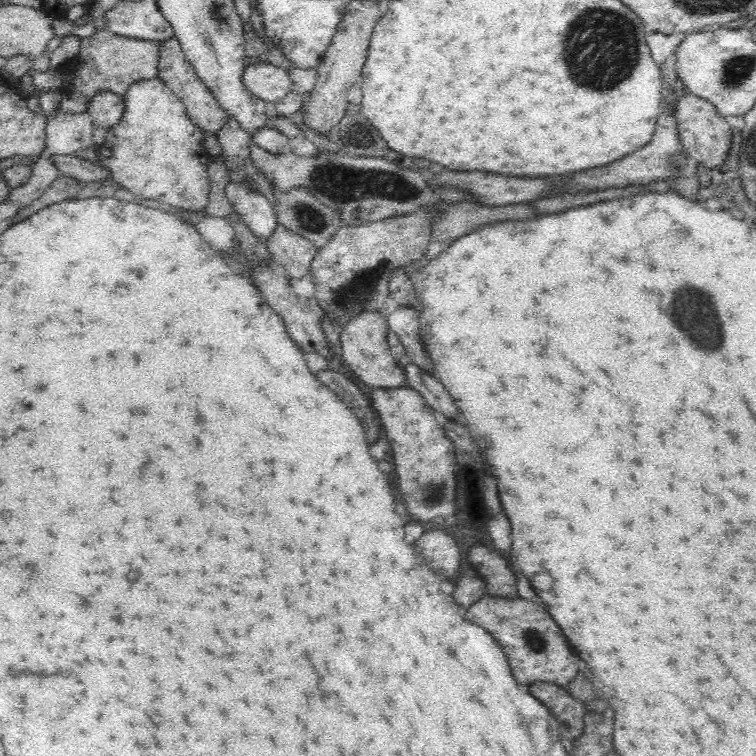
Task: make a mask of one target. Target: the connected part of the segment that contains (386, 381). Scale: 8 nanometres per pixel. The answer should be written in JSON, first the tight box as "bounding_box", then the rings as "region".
{"bounding_box":[340,309,406,388],"region":[[[378,309],[363,310],[356,313],[343,324],[340,333],[340,350],[342,360],[348,364],[354,374],[374,388],[398,388],[406,386],[406,375],[403,365],[395,361],[388,344],[389,324],[387,313]]]}

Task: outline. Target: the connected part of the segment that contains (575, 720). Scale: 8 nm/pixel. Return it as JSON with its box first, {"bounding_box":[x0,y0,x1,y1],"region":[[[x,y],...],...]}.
{"bounding_box":[528,683,585,740],"region":[[[532,683],[528,686],[534,698],[544,703],[550,712],[559,719],[559,730],[562,738],[575,740],[582,736],[585,728],[585,705],[575,699],[566,689],[560,685],[551,683]]]}

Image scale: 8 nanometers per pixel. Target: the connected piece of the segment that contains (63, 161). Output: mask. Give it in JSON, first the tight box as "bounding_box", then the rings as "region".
{"bounding_box":[49,154,111,181],"region":[[[53,154],[49,156],[49,159],[53,162],[54,166],[59,168],[61,175],[66,174],[76,181],[102,181],[105,176],[111,176],[107,168],[88,159],[80,158],[78,155]]]}

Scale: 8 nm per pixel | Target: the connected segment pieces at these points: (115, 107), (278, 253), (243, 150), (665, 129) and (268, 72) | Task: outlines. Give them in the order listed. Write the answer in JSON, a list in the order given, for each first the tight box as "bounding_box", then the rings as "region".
[{"bounding_box":[86,91,125,128],"region":[[[101,91],[92,98],[86,112],[96,127],[114,128],[122,122],[125,112],[124,97],[112,91]]]},{"bounding_box":[267,223,319,279],"region":[[[280,223],[271,232],[267,242],[273,262],[285,266],[289,278],[300,279],[308,273],[319,249],[313,242]]]},{"bounding_box":[216,115,253,170],"region":[[[227,115],[227,121],[223,129],[218,131],[216,135],[219,144],[223,148],[220,158],[223,160],[223,164],[228,166],[228,170],[232,166],[236,166],[240,161],[226,161],[226,159],[238,160],[249,156],[250,146],[253,143],[252,135],[232,115]]]},{"bounding_box":[562,100,685,192],"region":[[[665,100],[657,120],[657,127],[652,138],[638,150],[625,154],[622,158],[607,165],[597,166],[592,169],[582,169],[576,174],[572,174],[567,182],[566,188],[562,192],[584,192],[594,190],[606,190],[620,188],[636,184],[642,188],[649,183],[660,182],[660,180],[678,180],[681,176],[678,165],[674,163],[674,158],[678,154],[685,152],[684,145],[680,142],[680,133],[676,124],[676,100]]]},{"bounding_box":[242,59,292,107],"region":[[[263,59],[261,63],[248,65],[242,76],[246,88],[257,98],[272,107],[284,100],[292,88],[290,73]]]}]

